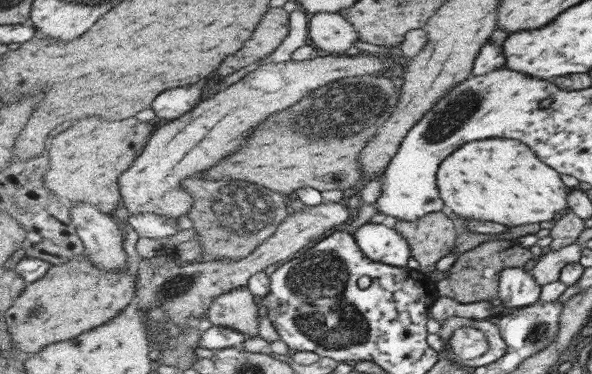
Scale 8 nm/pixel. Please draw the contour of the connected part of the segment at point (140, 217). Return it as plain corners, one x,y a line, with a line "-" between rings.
132,214
128,222
142,238
166,239
180,232
174,218
166,218
160,214

